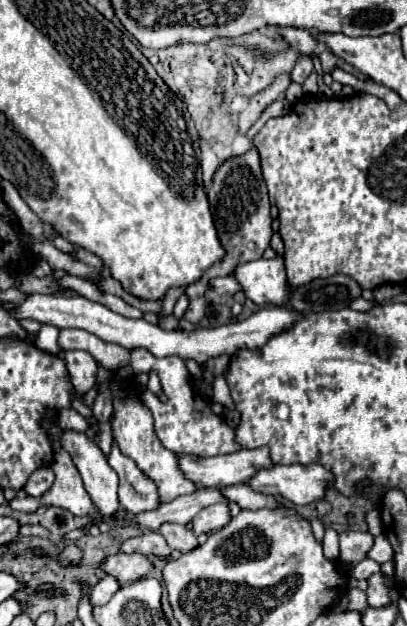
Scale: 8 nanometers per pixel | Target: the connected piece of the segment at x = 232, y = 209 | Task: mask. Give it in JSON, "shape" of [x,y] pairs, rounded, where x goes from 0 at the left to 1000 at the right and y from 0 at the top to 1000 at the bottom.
{"shape":[[[614,238],[604,248],[590,251],[570,251],[560,254],[531,276],[521,286],[521,302],[511,308],[511,321],[516,321],[516,337],[531,356],[531,369],[536,369],[536,382],[550,395],[550,411],[545,417],[526,420],[521,427],[511,427],[496,442],[462,455],[457,471],[467,474],[467,490],[457,494],[452,506],[472,516],[486,516],[501,506],[501,462],[506,452],[526,442],[550,442],[565,439],[570,430],[600,417],[624,417],[639,414],[644,404],[654,401],[654,395],[663,391],[663,379],[668,379],[668,347],[663,347],[663,318],[658,318],[658,302],[644,283],[644,270],[639,270],[639,248],[629,238]]]}

